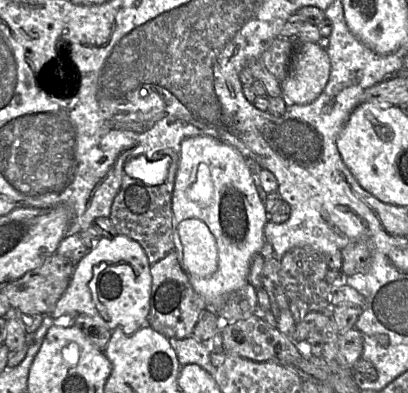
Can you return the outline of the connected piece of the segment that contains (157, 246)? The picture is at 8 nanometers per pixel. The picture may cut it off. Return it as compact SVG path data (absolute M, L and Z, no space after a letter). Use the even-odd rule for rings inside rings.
M165 149L163 154L155 156L155 160L148 163L148 167L152 170L139 170L137 169L139 165L133 165L135 162L128 165L120 190L113 200L109 216L117 234L125 235L138 242L145 250L151 265L175 249L172 231L172 196L180 153ZM160 172L166 175L162 184L149 185L137 178L140 177L138 175L152 175Z

